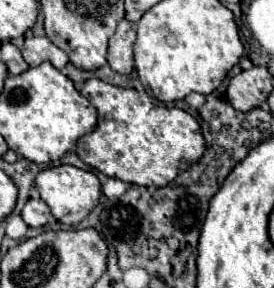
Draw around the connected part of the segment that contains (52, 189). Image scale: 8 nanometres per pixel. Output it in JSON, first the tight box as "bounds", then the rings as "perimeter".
{"bounds":[36,165,100,225],"perimeter":[[[58,165],[36,175],[36,191],[60,223],[76,225],[96,207],[100,199],[100,181],[92,171],[84,171],[74,165]]]}

